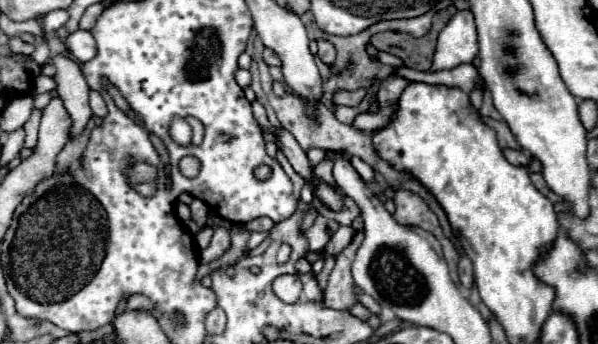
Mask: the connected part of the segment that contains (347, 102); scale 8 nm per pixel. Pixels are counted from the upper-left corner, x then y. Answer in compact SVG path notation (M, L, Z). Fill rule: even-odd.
M366 88L362 90L356 90L356 92L336 92L334 94L334 102L338 102L338 104L344 104L344 106L358 106L358 102L366 96Z

